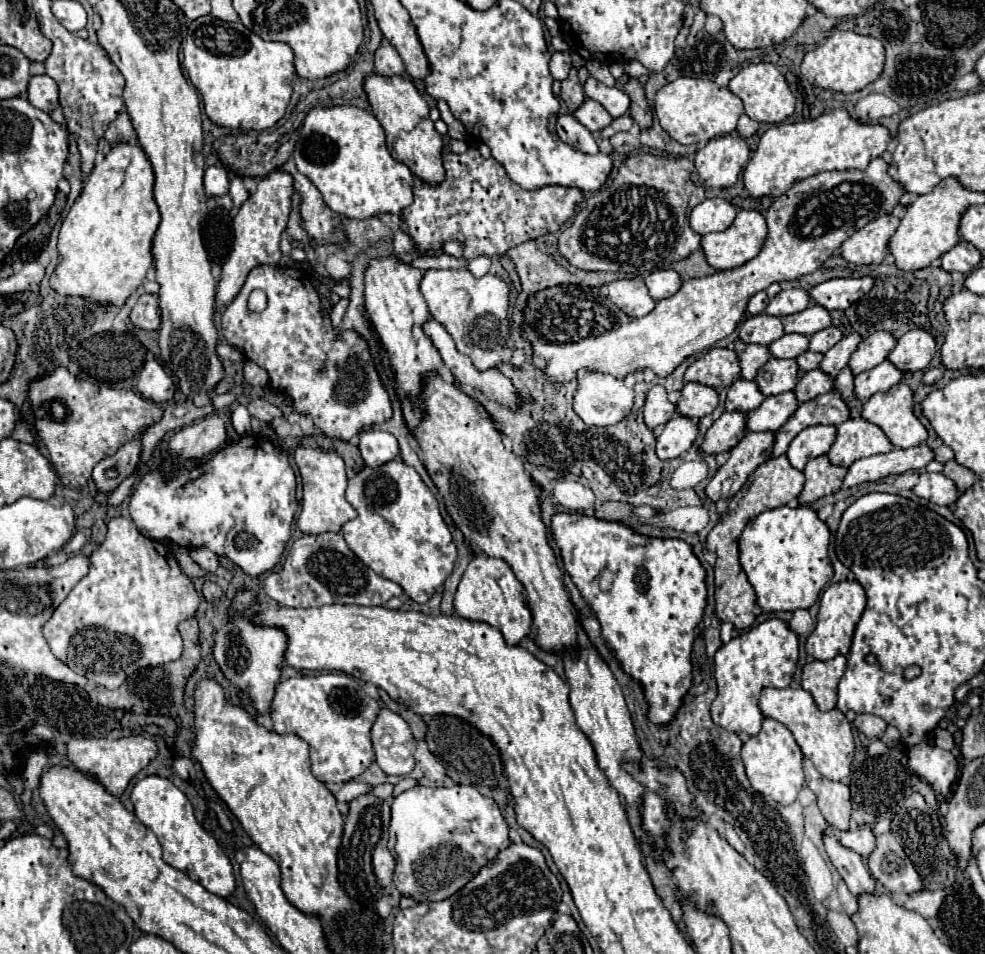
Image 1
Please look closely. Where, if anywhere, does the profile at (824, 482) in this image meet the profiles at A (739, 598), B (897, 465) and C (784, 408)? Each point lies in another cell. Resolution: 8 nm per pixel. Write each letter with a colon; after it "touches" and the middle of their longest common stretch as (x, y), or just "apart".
A: touches (803, 484)
B: touches (844, 477)
C: apart

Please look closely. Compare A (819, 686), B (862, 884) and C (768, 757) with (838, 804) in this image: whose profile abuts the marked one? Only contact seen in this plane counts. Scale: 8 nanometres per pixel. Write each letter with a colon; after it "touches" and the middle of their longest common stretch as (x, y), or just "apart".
A: apart
B: touches (833, 828)
C: touches (803, 772)

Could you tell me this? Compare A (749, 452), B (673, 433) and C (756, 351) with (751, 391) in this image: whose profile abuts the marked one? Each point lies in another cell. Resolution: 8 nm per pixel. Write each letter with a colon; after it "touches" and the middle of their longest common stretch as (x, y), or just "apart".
A: apart
B: apart
C: touches (746, 379)

